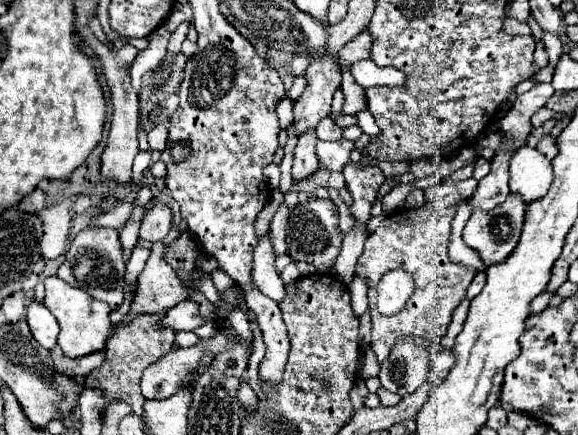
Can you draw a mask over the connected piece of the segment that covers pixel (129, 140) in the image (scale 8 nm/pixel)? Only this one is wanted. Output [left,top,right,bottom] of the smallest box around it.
[81,35,139,185]

